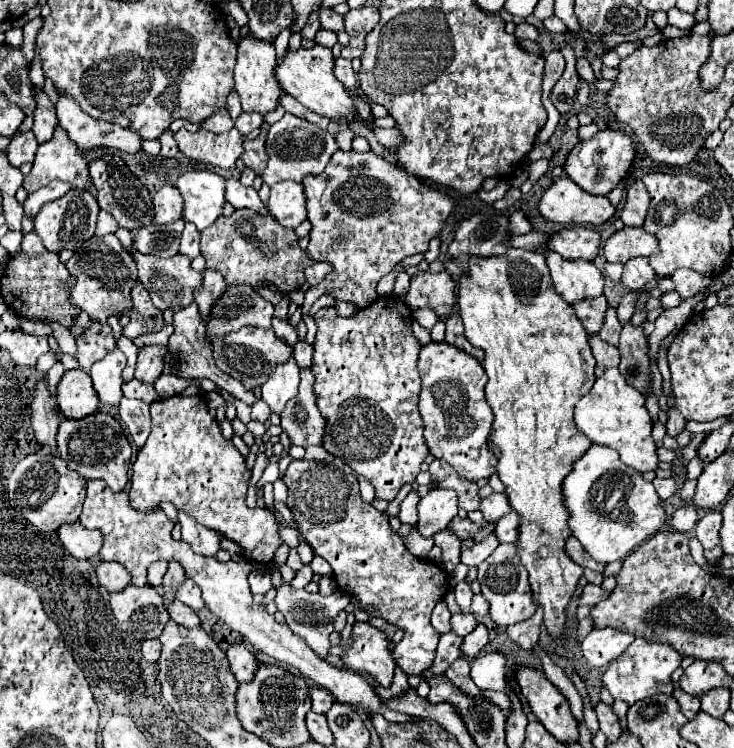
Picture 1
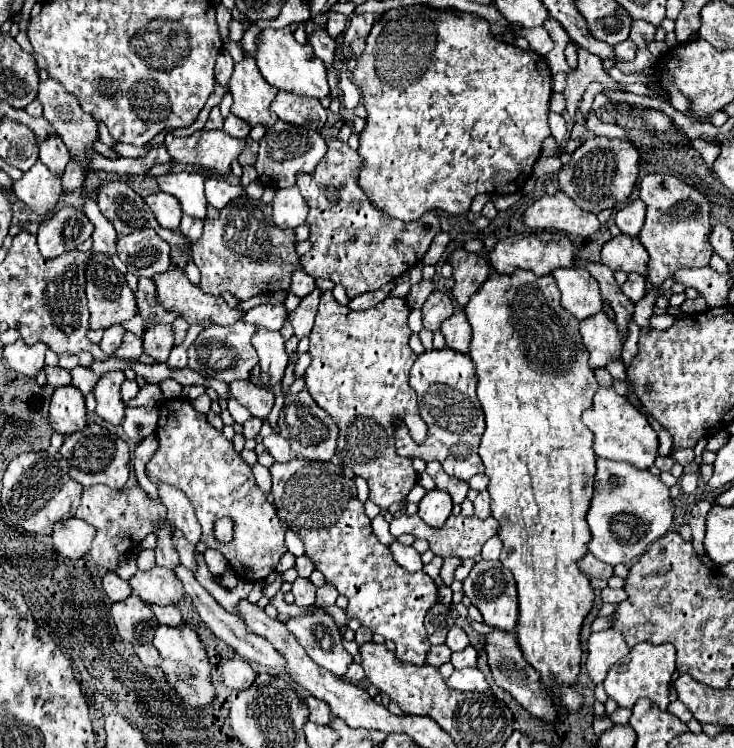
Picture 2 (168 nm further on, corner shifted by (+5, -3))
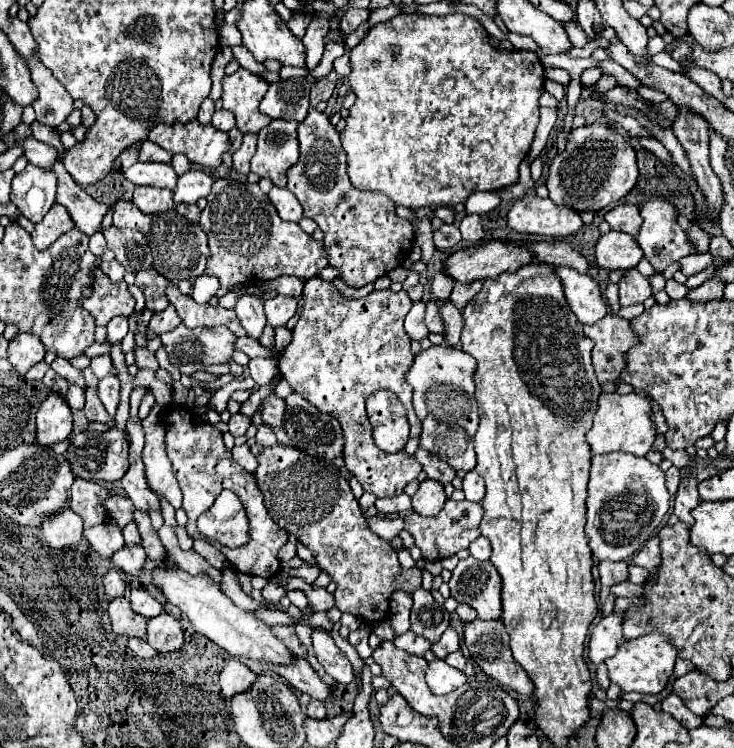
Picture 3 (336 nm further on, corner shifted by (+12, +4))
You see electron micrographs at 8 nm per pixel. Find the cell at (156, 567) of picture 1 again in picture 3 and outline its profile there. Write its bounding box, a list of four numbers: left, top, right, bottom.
[122,521,140,545]

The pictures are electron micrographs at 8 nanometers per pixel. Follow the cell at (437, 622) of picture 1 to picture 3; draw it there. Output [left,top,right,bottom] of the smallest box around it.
[410,589,450,643]

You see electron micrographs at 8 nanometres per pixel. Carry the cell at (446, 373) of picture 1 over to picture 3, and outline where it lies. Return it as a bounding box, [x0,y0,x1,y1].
[404,345,478,471]

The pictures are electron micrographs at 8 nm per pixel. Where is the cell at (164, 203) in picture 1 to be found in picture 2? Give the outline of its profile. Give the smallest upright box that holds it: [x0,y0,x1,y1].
[145,192,181,230]

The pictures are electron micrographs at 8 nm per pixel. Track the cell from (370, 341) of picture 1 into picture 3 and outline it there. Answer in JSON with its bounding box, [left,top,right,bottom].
[278,277,422,497]

